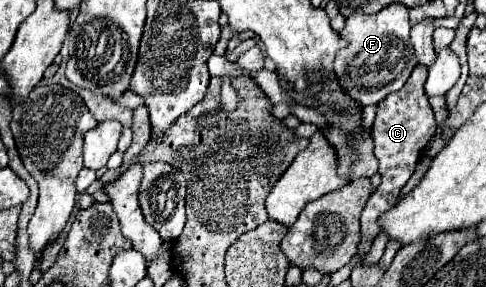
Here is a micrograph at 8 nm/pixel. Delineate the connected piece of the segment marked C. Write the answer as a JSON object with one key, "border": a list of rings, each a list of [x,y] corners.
{"border":[[[417,65],[407,79],[407,83],[387,95],[387,99],[381,99],[377,103],[377,115],[375,115],[375,125],[373,125],[373,143],[375,143],[375,157],[379,159],[379,173],[383,177],[381,185],[375,189],[371,199],[367,201],[363,213],[361,213],[361,243],[359,243],[359,259],[363,261],[369,255],[369,249],[373,245],[373,239],[379,235],[379,215],[383,211],[389,211],[395,203],[397,197],[403,189],[403,185],[409,181],[409,177],[415,171],[415,165],[425,151],[429,139],[437,131],[437,123],[433,117],[433,109],[427,101],[425,95],[425,79],[427,79],[427,69],[423,65]]]}

